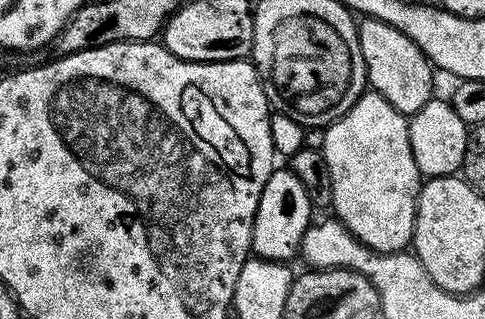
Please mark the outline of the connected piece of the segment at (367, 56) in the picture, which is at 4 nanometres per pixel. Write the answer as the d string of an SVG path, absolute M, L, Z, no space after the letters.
M361 19L356 33L360 39L371 91L382 94L382 98L386 98L386 102L390 102L390 106L394 106L394 110L398 110L403 116L411 118L418 110L422 110L422 106L426 106L426 102L434 96L434 69L432 63L422 54L422 50L418 50L418 46L410 42L410 38L402 34L402 30L394 30L394 26L381 20Z

